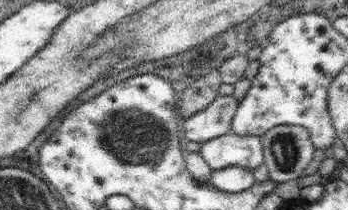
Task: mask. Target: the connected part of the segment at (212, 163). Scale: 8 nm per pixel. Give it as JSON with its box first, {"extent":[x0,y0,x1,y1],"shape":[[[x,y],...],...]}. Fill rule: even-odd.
{"extent":[200,132,264,171],"shape":[[[227,132],[202,143],[200,153],[212,170],[239,166],[254,171],[264,164],[262,139],[254,135]]]}

